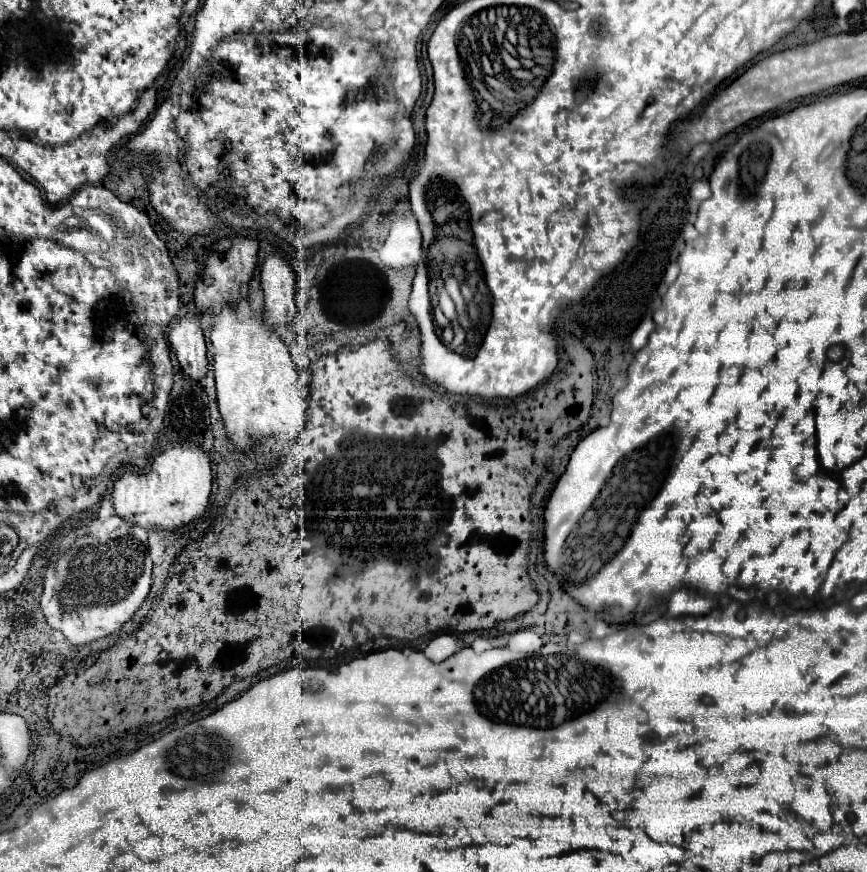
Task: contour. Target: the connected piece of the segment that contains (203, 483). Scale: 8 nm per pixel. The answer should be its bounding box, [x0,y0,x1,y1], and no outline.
[113,442,211,532]

